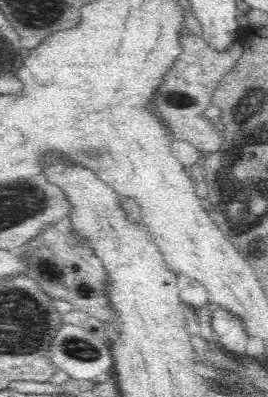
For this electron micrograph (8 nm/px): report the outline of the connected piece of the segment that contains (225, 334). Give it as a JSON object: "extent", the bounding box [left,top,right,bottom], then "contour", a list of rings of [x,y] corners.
{"extent":[212,310,248,358],"contour":[[[216,310],[212,318],[212,330],[219,346],[235,358],[246,356],[248,338],[246,338],[241,320],[226,310]]]}

